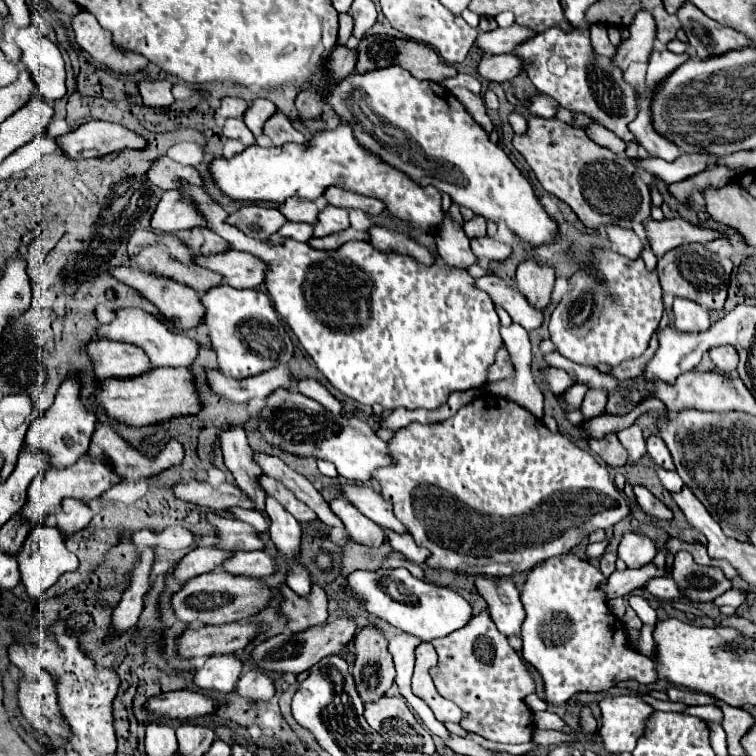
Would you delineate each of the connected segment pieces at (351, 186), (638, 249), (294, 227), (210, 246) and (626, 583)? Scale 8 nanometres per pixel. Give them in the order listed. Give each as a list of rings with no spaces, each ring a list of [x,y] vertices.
[[[338,125],[336,129],[318,131],[308,143],[287,143],[282,147],[258,147],[252,145],[244,153],[232,159],[216,159],[210,165],[218,187],[236,201],[272,201],[282,203],[288,197],[302,197],[308,201],[318,199],[324,191],[334,185],[366,197],[382,199],[388,211],[416,229],[430,231],[442,227],[442,205],[440,191],[432,185],[418,185],[400,169],[384,163],[378,155],[364,149],[350,125]]]
[[[606,225],[606,233],[608,233],[608,239],[612,241],[614,249],[628,257],[628,259],[638,259],[640,253],[642,253],[642,239],[632,231],[632,229],[624,229],[624,227],[616,227],[616,225]]]
[[[284,223],[280,231],[272,237],[268,237],[270,245],[280,245],[284,239],[298,239],[298,241],[308,241],[312,237],[314,227],[308,223]]]
[[[198,229],[202,235],[204,235],[204,245],[200,247],[200,253],[202,255],[216,255],[216,253],[224,253],[226,249],[230,249],[224,239],[220,239],[220,235],[216,235],[214,231],[210,229]]]
[[[648,565],[648,567],[640,567],[640,569],[626,569],[626,571],[614,571],[608,581],[606,581],[606,595],[608,599],[616,599],[616,597],[626,597],[636,589],[644,589],[644,583],[648,583],[648,579],[654,577],[670,577],[668,569],[658,569],[656,565]]]

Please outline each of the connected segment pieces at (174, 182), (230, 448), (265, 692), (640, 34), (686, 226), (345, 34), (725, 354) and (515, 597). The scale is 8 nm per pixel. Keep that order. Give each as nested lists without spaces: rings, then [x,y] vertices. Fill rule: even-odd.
[[[162,157],[158,161],[154,161],[154,165],[150,167],[148,171],[148,179],[158,185],[160,189],[168,191],[168,189],[178,189],[178,183],[180,181],[188,181],[192,185],[198,185],[202,187],[204,181],[200,177],[200,173],[194,169],[194,167],[186,167],[186,165],[180,165],[168,157]]]
[[[230,427],[228,431],[222,433],[220,443],[222,443],[222,453],[224,453],[224,463],[234,475],[236,485],[256,503],[256,509],[262,515],[266,515],[266,509],[264,509],[266,493],[260,487],[260,483],[256,483],[256,479],[260,479],[264,471],[254,461],[254,451],[248,445],[246,431],[242,427]]]
[[[250,667],[250,669],[246,669],[246,673],[242,673],[242,677],[236,685],[236,691],[242,697],[248,697],[252,701],[266,701],[266,699],[274,697],[276,687],[266,671],[260,671],[260,667]]]
[[[640,11],[630,25],[630,39],[624,41],[614,55],[614,63],[626,71],[630,63],[634,61],[648,61],[648,55],[652,53],[654,47],[654,35],[656,35],[656,25],[650,13]]]
[[[664,219],[664,221],[648,221],[646,223],[646,235],[652,245],[652,251],[656,257],[662,257],[674,247],[686,245],[686,243],[708,243],[714,239],[726,237],[720,231],[702,229],[692,225],[686,219]]]
[[[342,13],[340,15],[340,31],[338,31],[338,45],[344,45],[346,41],[348,41],[348,37],[352,35],[352,25],[354,25],[354,21],[352,21],[352,17],[350,15],[346,15],[346,13]]]
[[[722,345],[722,347],[710,349],[710,357],[712,357],[716,369],[726,375],[738,367],[738,351],[732,345]]]
[[[474,575],[474,587],[488,603],[488,611],[498,631],[506,637],[518,635],[524,621],[524,607],[520,593],[510,577],[486,577]]]

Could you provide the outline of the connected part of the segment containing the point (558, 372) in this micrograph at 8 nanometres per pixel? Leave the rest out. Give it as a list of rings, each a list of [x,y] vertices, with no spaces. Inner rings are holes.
[[[548,367],[548,369],[544,369],[542,373],[544,373],[544,379],[548,381],[548,385],[550,385],[550,389],[552,389],[552,393],[554,393],[556,397],[560,397],[560,395],[566,393],[570,387],[576,385],[576,379],[572,379],[570,375],[566,375],[564,369]]]

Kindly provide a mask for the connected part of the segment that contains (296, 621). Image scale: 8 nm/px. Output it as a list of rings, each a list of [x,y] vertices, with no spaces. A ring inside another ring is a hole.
[[[314,585],[308,597],[300,597],[292,593],[288,587],[280,589],[282,593],[282,615],[288,617],[288,629],[292,633],[300,633],[312,625],[322,625],[328,619],[328,599],[326,593]]]

